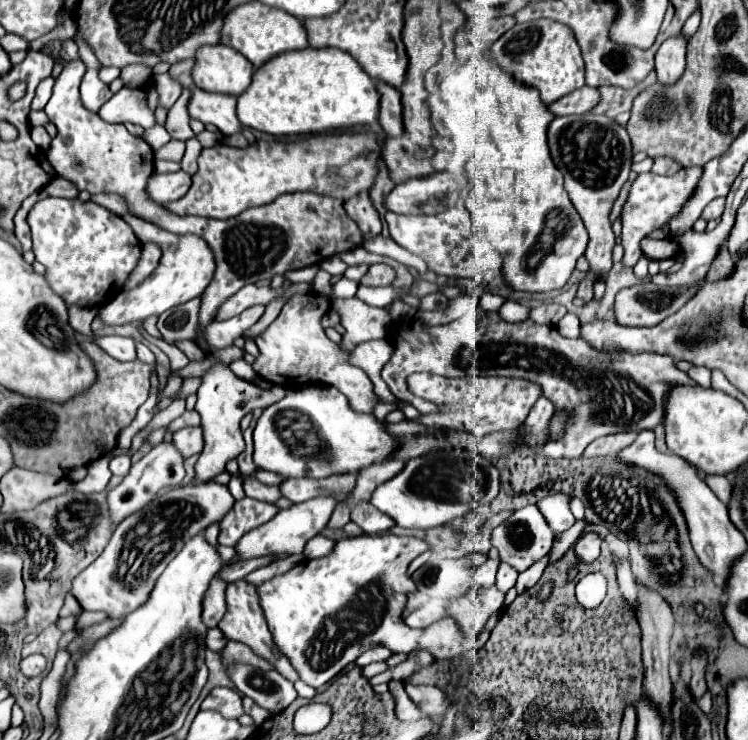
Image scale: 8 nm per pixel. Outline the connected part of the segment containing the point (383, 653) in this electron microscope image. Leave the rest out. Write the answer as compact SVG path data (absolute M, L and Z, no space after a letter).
M373 646L357 658L357 666L367 666L371 662L385 662L389 656L391 656L391 652L385 646Z

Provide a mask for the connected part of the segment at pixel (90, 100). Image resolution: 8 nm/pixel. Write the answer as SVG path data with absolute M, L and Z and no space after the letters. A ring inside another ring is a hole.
M75 38L75 42L77 42L79 52L81 52L81 58L83 58L85 66L87 66L87 72L85 72L85 76L83 76L83 80L81 80L81 88L79 88L79 92L81 92L81 102L85 104L87 110L99 112L99 108L101 108L113 94L111 94L109 86L103 84L103 82L97 78L99 64L97 64L97 60L93 58L93 52L89 50L89 46L85 46L85 42L81 42L79 38Z

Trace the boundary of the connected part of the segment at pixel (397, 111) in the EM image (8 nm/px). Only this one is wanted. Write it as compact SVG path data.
M377 82L379 92L379 124L387 132L387 136L401 136L403 134L403 118L401 118L401 94L397 88Z

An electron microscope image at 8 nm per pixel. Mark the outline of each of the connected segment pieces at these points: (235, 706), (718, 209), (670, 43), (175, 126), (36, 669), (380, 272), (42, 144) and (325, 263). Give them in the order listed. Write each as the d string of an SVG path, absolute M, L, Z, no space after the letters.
M213 688L209 696L201 702L201 710L215 710L225 718L239 718L243 716L241 696L231 688Z
M715 198L713 202L709 202L707 206L705 206L705 210L703 210L703 214L701 214L701 218L703 220L713 220L713 218L721 218L721 214L723 214L723 210L725 210L725 198Z
M683 32L667 38L655 56L657 80L661 84L671 84L681 78L685 70L685 52L687 52L687 38Z
M183 90L179 100L171 106L171 110L167 114L167 122L165 122L165 128L171 134L171 138L183 140L183 142L195 136L193 130L189 128L189 114L185 112L187 102L189 102L189 90Z
M31 654L21 660L21 672L29 678L39 676L45 670L45 658L41 654Z
M371 264L369 272L363 276L361 284L365 286L391 286L395 280L395 272L387 264Z
M31 128L31 140L39 146L39 148L49 148L51 138L47 134L45 128Z
M333 256L333 258L327 258L327 260L321 260L319 262L319 266L323 268L323 270L327 270L329 274L343 274L345 272L345 268L347 268L347 264L339 258L339 256Z

